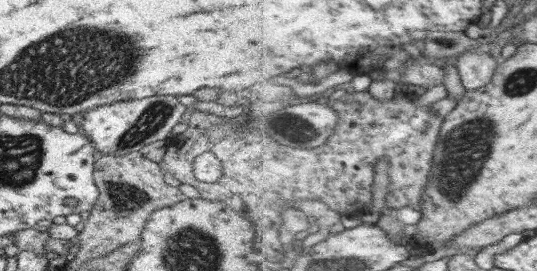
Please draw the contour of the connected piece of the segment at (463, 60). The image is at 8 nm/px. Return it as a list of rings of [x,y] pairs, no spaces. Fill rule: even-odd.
[[[471,49],[457,56],[456,69],[466,90],[476,90],[490,84],[499,67],[496,58]]]

